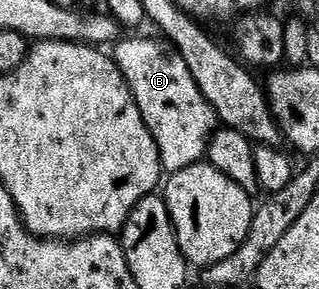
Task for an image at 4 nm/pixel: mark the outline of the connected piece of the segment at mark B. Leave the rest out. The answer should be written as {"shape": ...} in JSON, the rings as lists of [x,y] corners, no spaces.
{"shape":[[[148,37],[121,38],[113,46],[112,58],[128,81],[141,116],[153,133],[163,170],[171,175],[203,160],[210,138],[217,130],[218,120],[184,59],[169,44],[157,40]]]}

